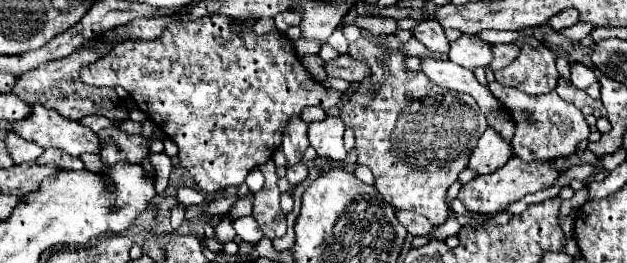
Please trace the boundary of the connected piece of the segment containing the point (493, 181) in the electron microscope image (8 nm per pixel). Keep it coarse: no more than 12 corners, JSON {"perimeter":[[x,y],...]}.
{"perimeter":[[511,157],[499,171],[465,183],[459,201],[471,213],[555,185],[553,161]]}

